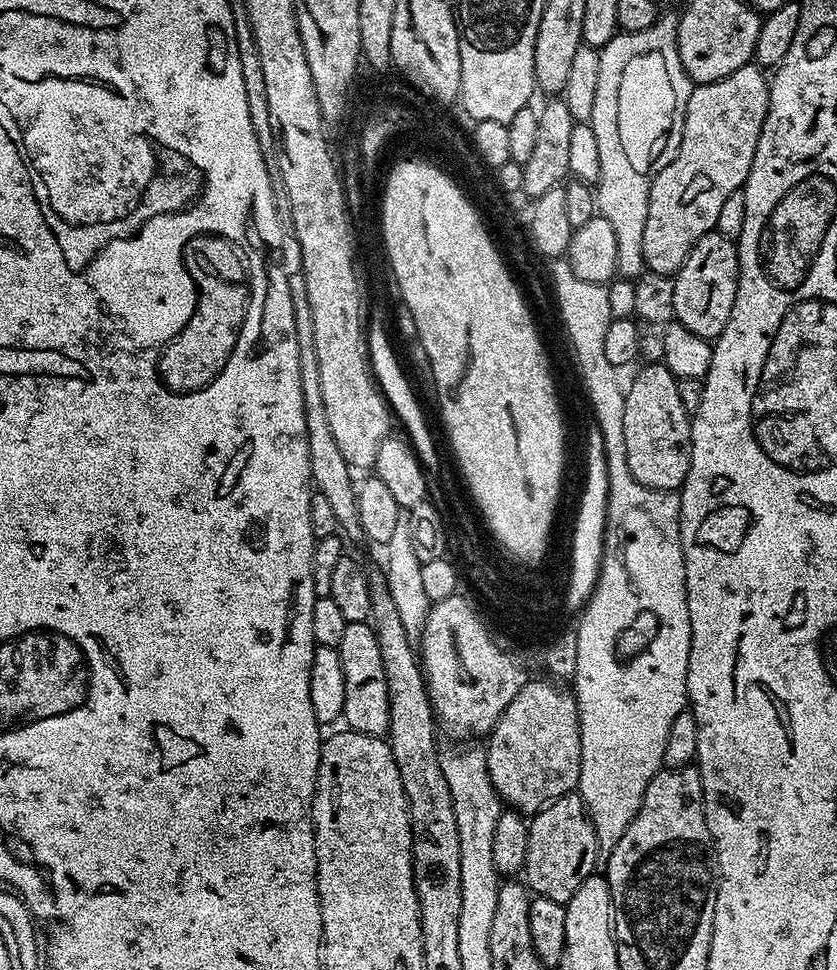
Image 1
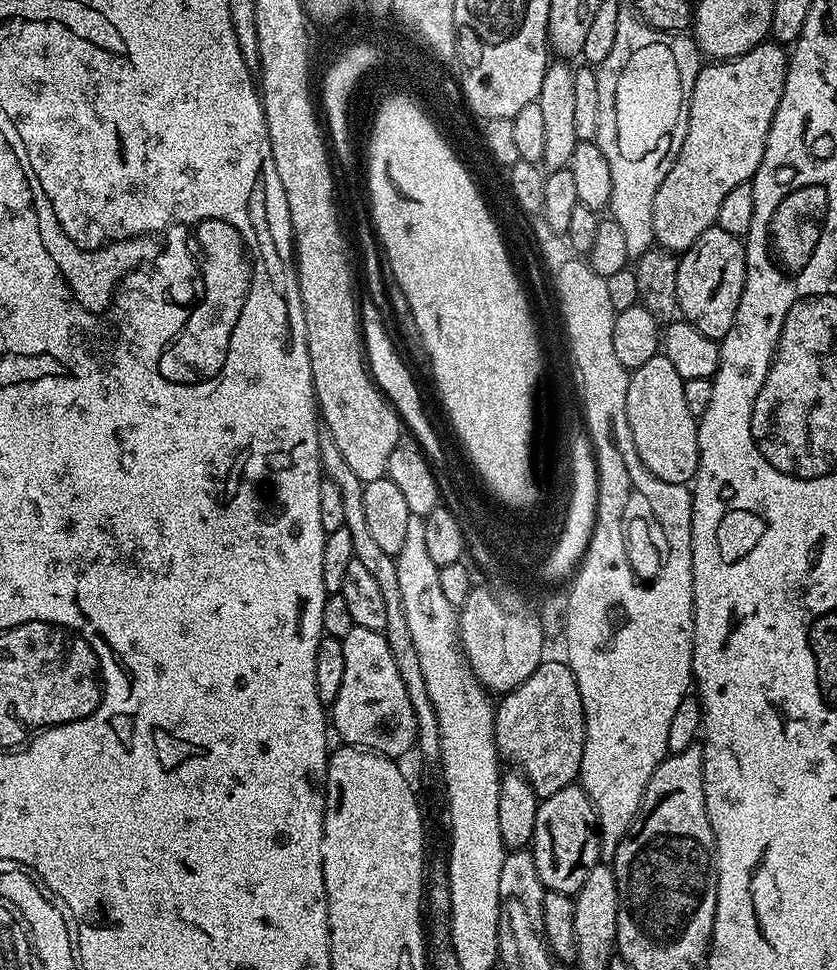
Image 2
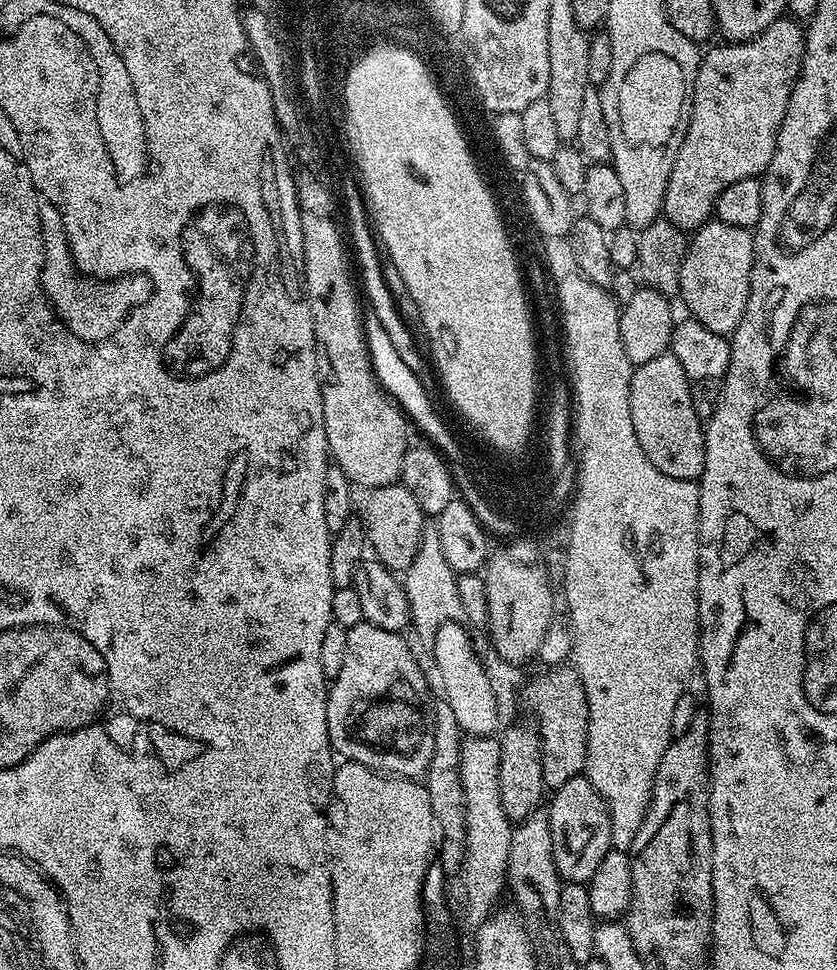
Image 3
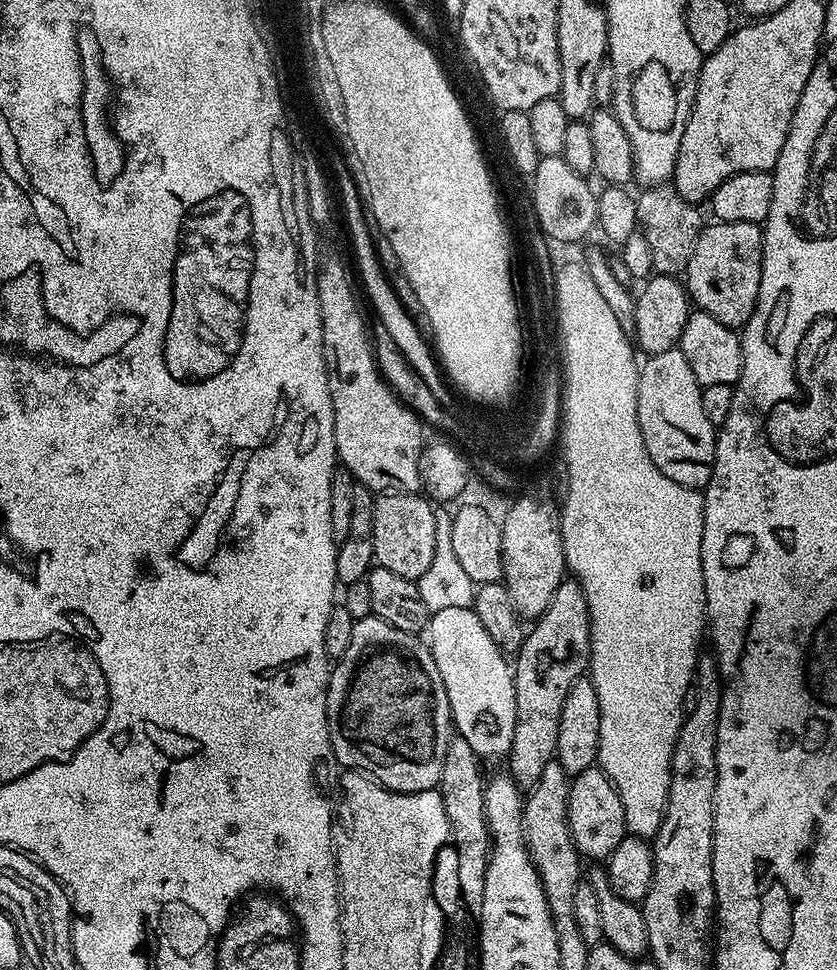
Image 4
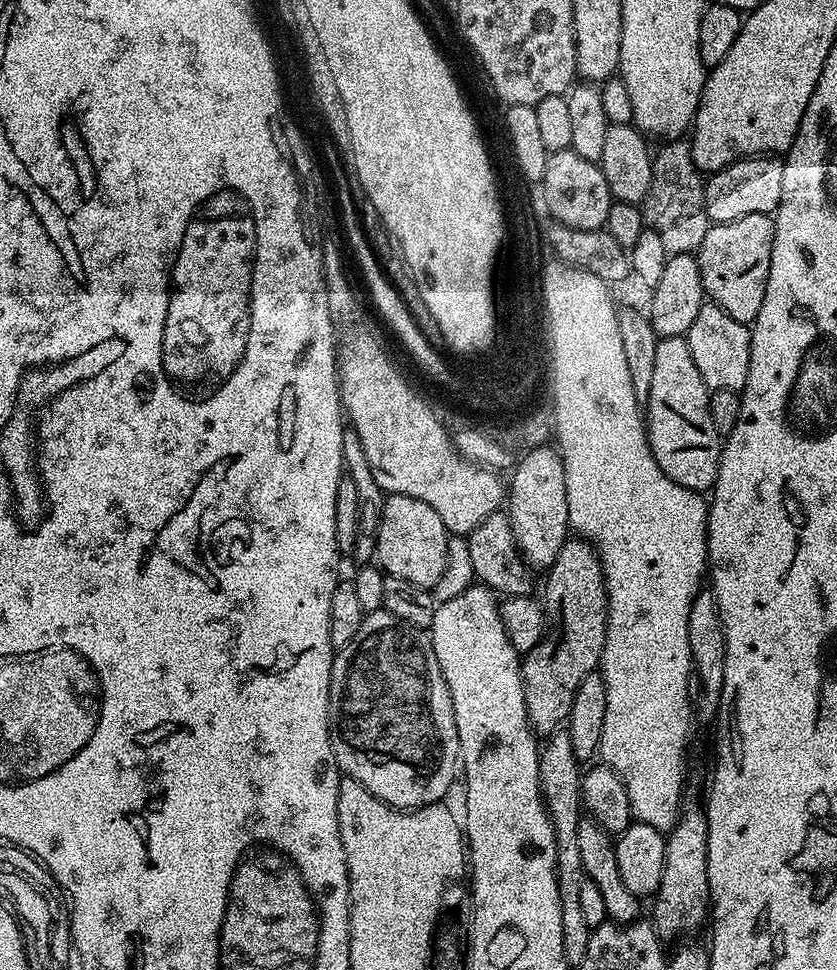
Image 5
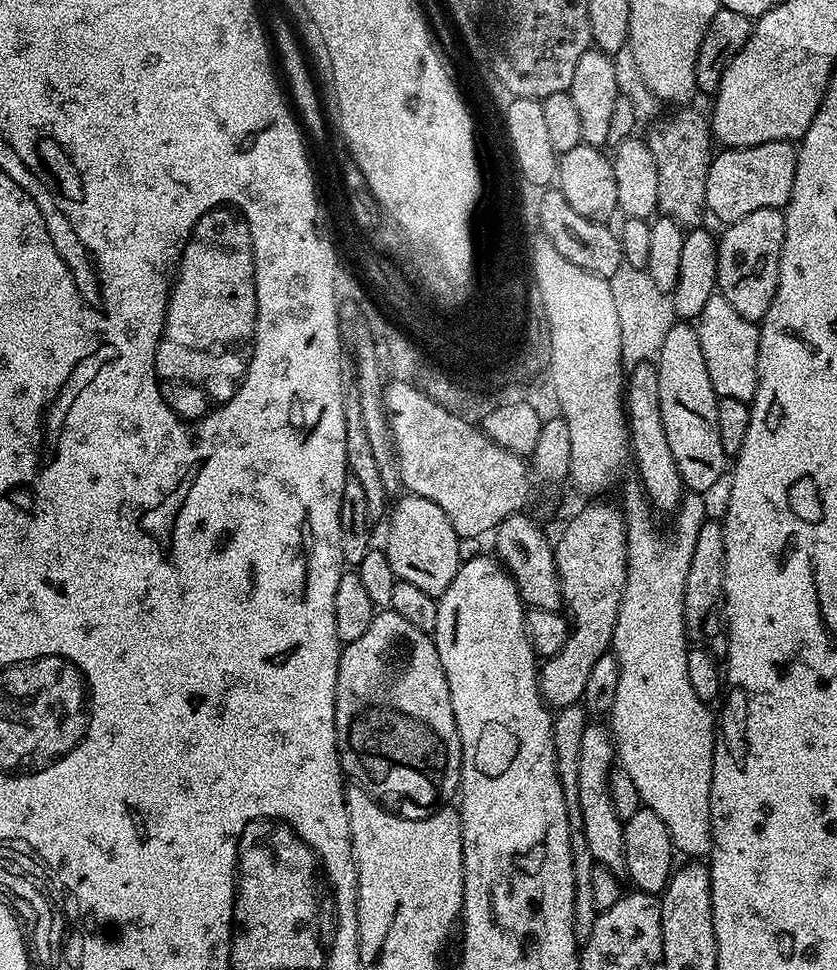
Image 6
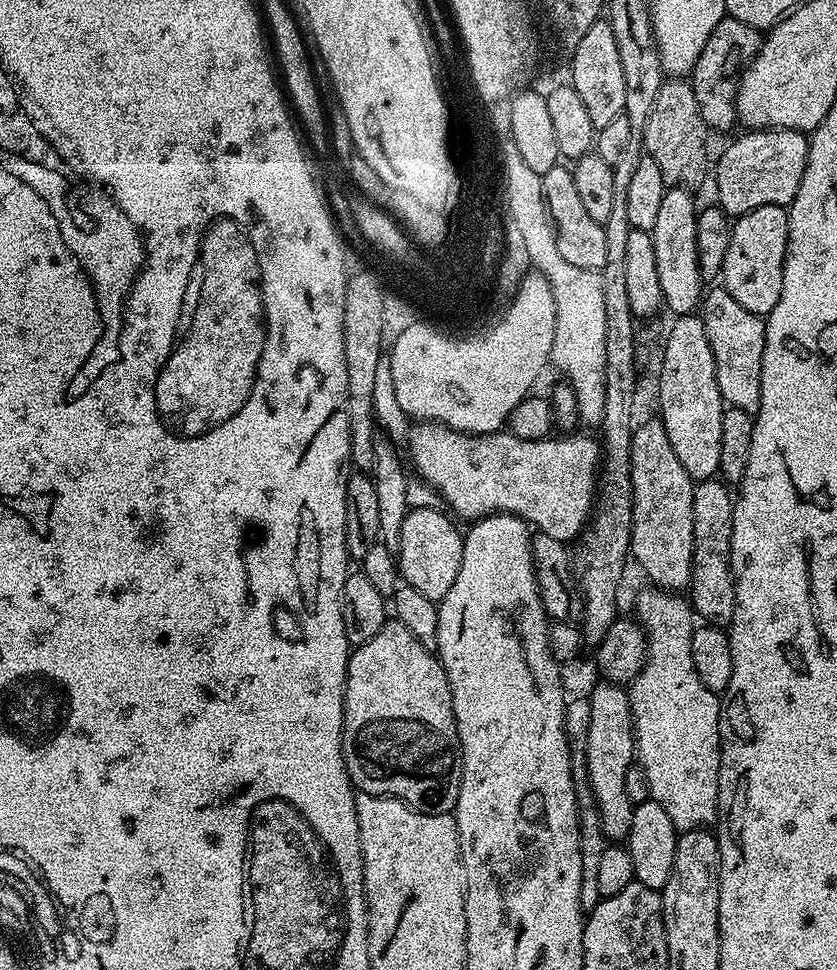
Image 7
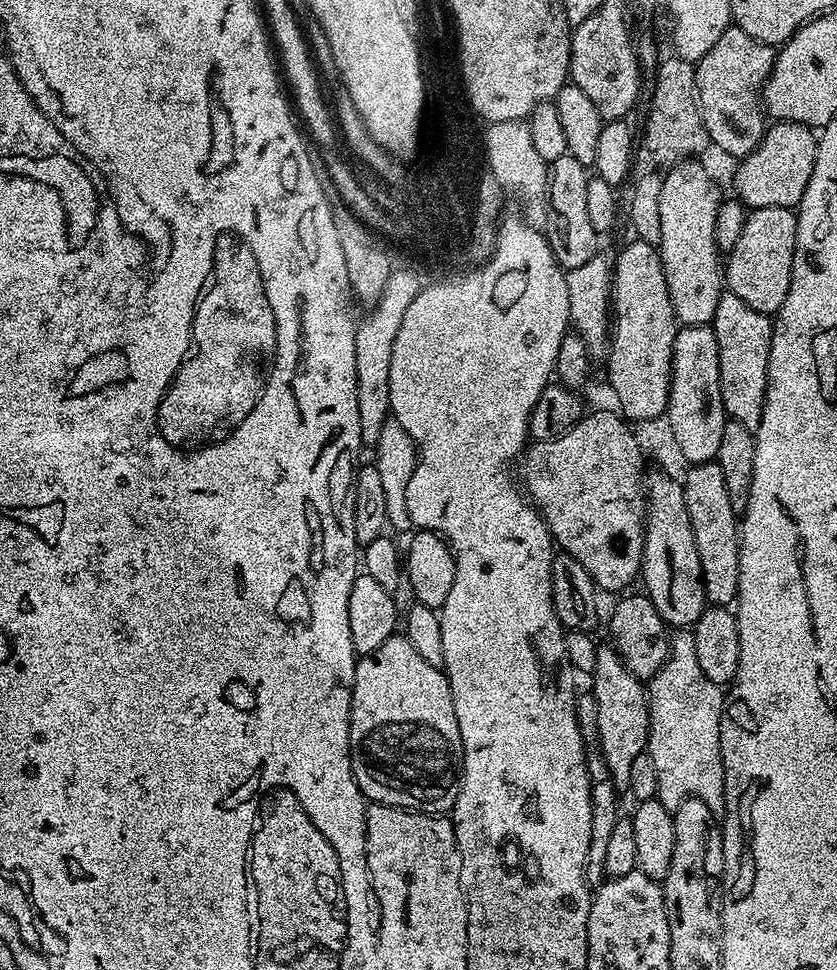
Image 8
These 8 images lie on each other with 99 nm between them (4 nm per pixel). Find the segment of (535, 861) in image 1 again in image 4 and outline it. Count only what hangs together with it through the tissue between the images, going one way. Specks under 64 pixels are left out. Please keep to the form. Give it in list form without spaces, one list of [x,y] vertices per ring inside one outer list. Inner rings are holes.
[[[598,766],[582,770],[571,777],[568,786],[568,825],[570,838],[577,852],[585,861],[604,862],[622,842],[624,831],[624,815],[622,800],[618,798],[618,790],[610,782],[610,778]]]

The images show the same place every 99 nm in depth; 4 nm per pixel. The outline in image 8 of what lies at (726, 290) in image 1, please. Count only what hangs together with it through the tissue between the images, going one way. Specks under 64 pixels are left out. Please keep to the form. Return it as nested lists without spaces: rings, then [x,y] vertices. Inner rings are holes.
[[[782,206],[751,209],[746,226],[742,226],[742,235],[726,254],[724,278],[727,291],[742,298],[742,302],[754,310],[769,314],[779,312],[790,290],[795,245],[796,212],[793,209]]]

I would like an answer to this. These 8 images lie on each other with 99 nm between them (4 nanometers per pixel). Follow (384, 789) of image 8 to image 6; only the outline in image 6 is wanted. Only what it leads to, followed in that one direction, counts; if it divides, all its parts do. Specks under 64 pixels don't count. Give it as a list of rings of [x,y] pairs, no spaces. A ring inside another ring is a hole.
[[[391,610],[377,611],[370,627],[366,629],[366,634],[362,634],[362,638],[354,638],[354,642],[343,645],[336,683],[336,748],[340,752],[340,767],[345,777],[365,788],[389,812],[395,812],[397,816],[407,820],[421,820],[432,816],[441,806],[451,805],[457,795],[460,786],[460,735],[454,722],[450,686],[446,682],[446,674],[438,658],[435,639],[429,633],[418,630],[412,623],[406,622],[402,614]]]

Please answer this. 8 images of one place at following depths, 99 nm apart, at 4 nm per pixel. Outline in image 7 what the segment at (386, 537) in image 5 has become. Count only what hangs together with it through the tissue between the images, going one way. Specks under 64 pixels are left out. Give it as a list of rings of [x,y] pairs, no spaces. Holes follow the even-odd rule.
[[[439,507],[414,508],[405,516],[401,528],[401,548],[398,555],[398,571],[403,583],[414,586],[426,598],[441,601],[458,578],[458,566],[462,566],[464,537],[456,529],[451,515],[443,516]]]

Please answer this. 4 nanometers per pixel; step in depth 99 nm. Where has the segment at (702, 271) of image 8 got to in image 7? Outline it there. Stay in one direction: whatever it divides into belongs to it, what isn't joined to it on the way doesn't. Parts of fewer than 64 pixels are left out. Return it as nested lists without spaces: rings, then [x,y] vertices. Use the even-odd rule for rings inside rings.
[[[672,186],[662,198],[658,218],[651,232],[654,242],[654,258],[658,265],[658,286],[662,286],[662,304],[672,311],[673,317],[687,316],[701,307],[706,291],[706,281],[698,266],[698,246],[696,245],[696,213],[698,204],[692,201],[688,190]]]

